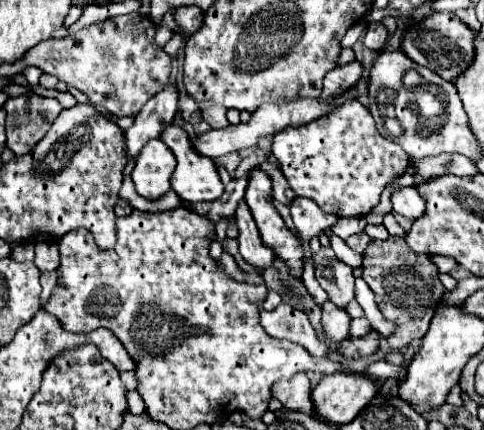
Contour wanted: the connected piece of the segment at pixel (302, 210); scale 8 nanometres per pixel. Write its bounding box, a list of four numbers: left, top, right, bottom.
[291,197,339,241]

